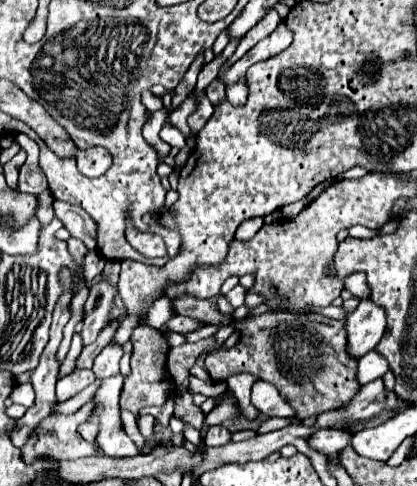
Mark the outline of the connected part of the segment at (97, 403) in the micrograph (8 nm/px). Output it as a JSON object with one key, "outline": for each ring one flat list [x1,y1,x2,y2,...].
{"outline":[[120,374,114,378,102,380,100,388,92,396,92,404,94,404,92,414,100,422,98,444,106,456,134,456,138,452,138,446,130,440,120,420,118,400,120,400,122,384,124,384,124,378]]}

